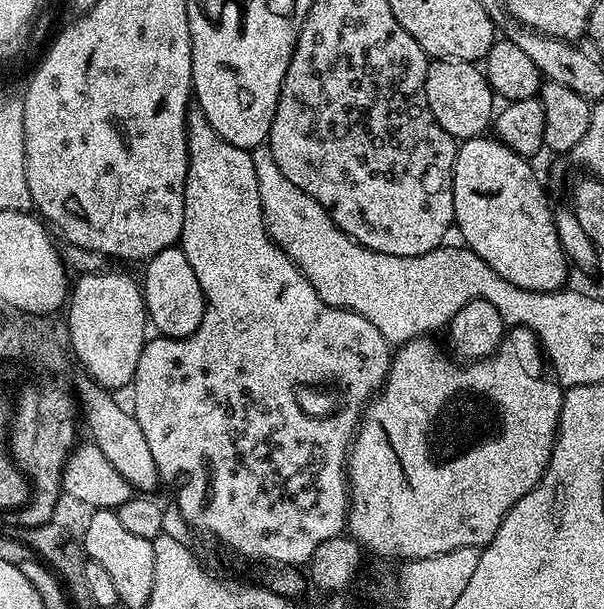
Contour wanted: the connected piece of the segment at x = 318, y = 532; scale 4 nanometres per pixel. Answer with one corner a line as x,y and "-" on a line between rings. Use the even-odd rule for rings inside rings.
195,104
189,105
186,116
186,136
188,137
188,171
184,185
184,219
180,233
179,247
183,250
186,260
190,260
190,268
194,268
194,276
198,276
198,284
204,293
204,315
202,324
194,333
185,338
147,339
142,348
142,356
138,356
138,368
132,377
130,393
132,415
138,420
138,428
142,428
142,436
146,436
146,444
154,456
154,464
158,468
161,479
165,483
176,482
176,506
180,514
196,530
205,530
213,534
224,546
229,546
236,554
244,558
253,558
256,562
273,562
273,567
303,567
311,563
322,540
341,537
348,517
350,501
350,480
344,471
350,462
350,447
354,435
361,425
365,406
372,401
374,395
388,377
390,365
390,343
366,320
366,316
356,314
352,310
343,310
340,306
327,306
314,292
310,280
306,280
303,272
290,260
286,252
268,235
268,227
264,225
262,200
258,196
258,172
254,172
252,151
243,150
218,136
214,128
210,128
210,120

